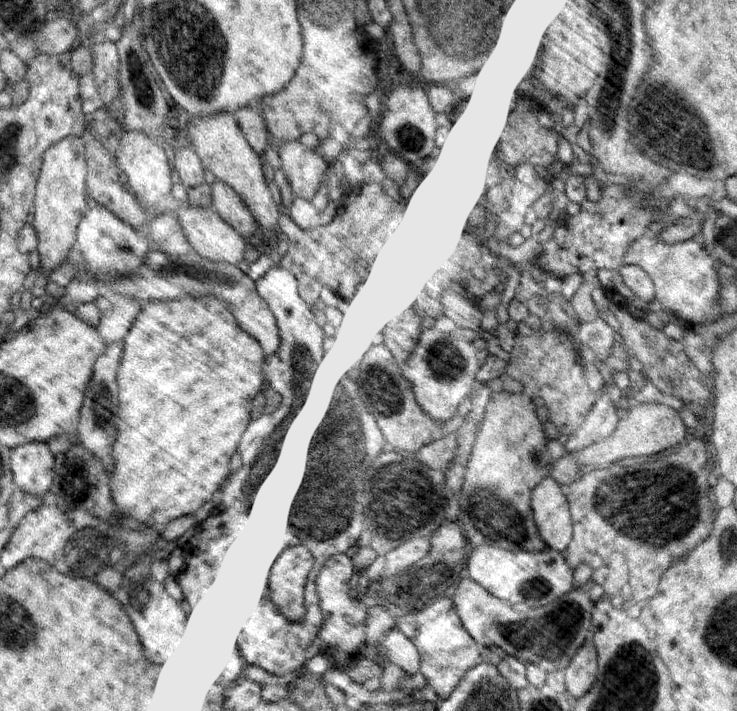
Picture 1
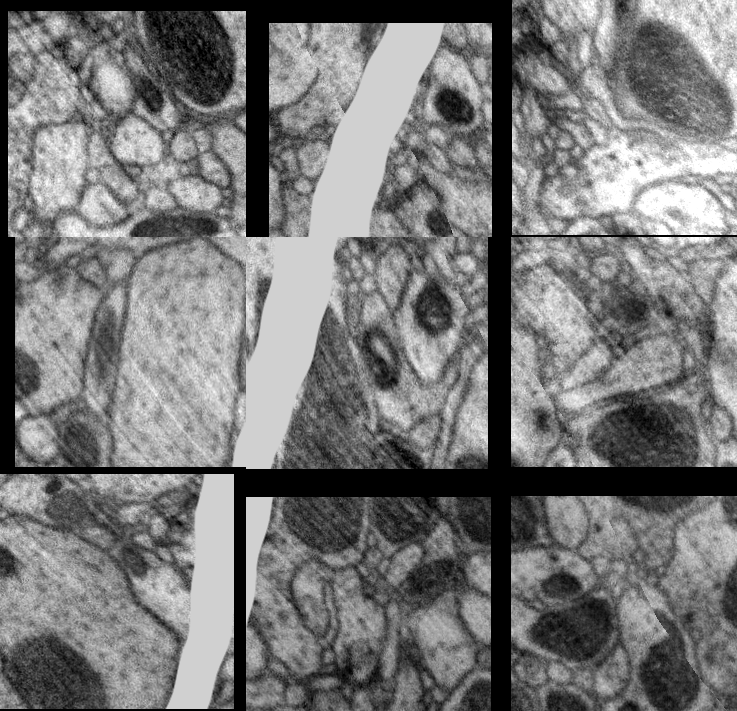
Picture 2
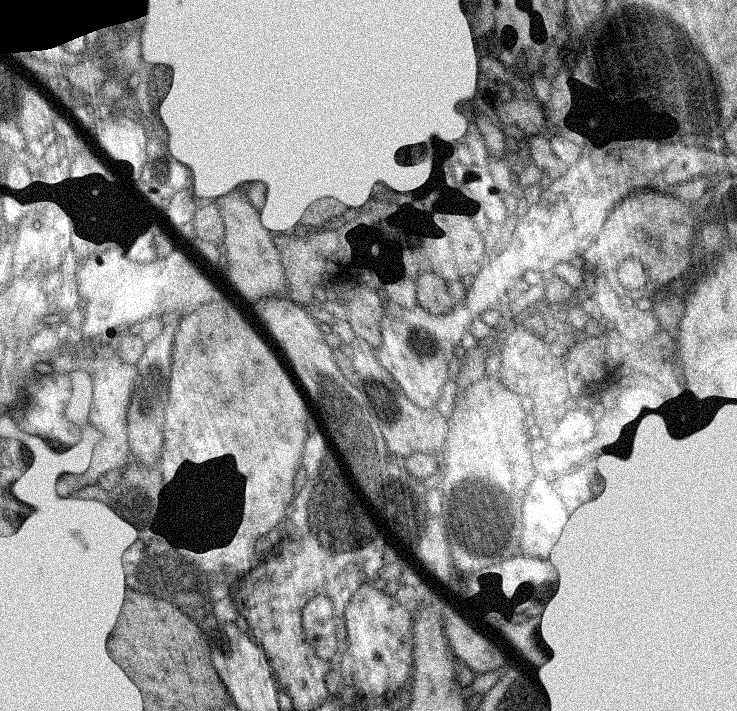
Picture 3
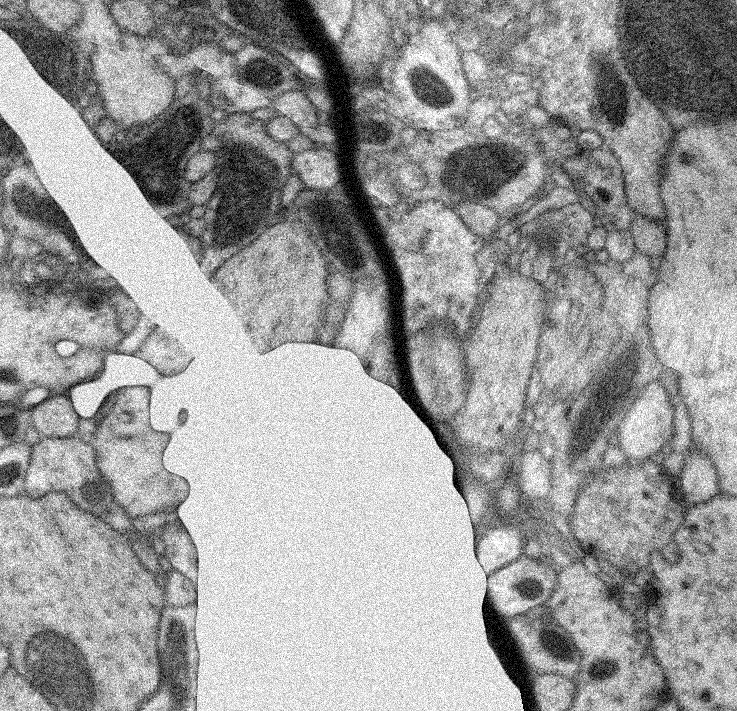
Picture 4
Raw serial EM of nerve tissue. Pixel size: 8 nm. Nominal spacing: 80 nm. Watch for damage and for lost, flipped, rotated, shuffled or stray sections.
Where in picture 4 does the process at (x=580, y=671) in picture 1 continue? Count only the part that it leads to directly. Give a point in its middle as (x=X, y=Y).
(x=554, y=694)

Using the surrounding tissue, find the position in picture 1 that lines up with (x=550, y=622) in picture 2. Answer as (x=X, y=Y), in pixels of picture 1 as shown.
(x=531, y=625)

